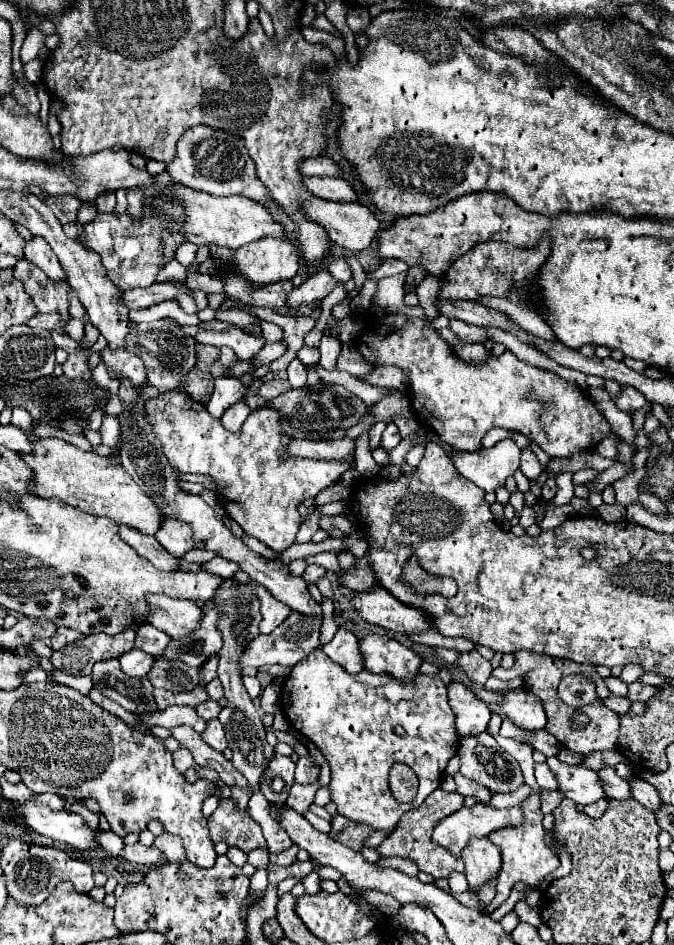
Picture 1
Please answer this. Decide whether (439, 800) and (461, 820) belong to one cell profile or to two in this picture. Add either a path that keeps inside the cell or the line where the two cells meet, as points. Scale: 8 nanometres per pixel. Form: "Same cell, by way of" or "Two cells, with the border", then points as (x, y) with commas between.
Two cells, with the border (446, 821), (447, 816), (452, 815), (452, 813), (455, 813), (456, 811), (459, 811), (464, 806)

